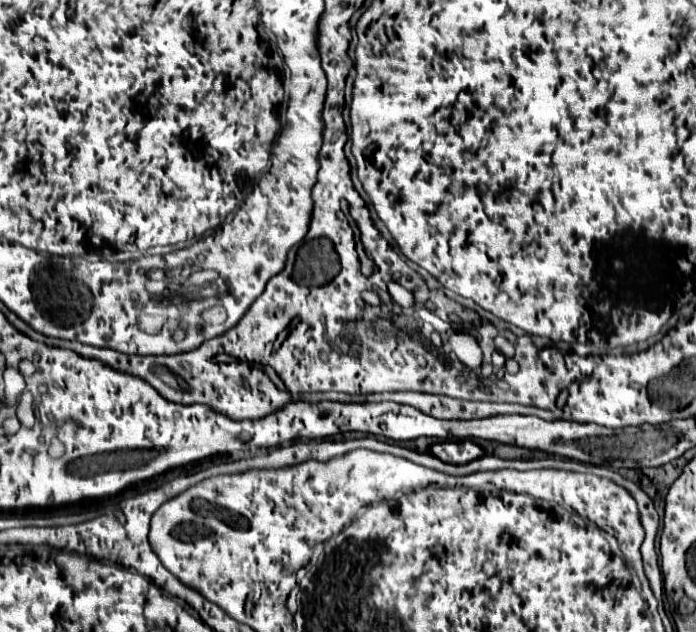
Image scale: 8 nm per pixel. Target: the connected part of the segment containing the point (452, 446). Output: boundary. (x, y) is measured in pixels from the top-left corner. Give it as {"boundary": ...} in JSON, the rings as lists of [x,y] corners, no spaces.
{"boundary":[[[455,440],[455,442],[437,442],[431,446],[431,454],[451,464],[467,464],[479,456],[485,456],[485,450],[471,440]]]}

